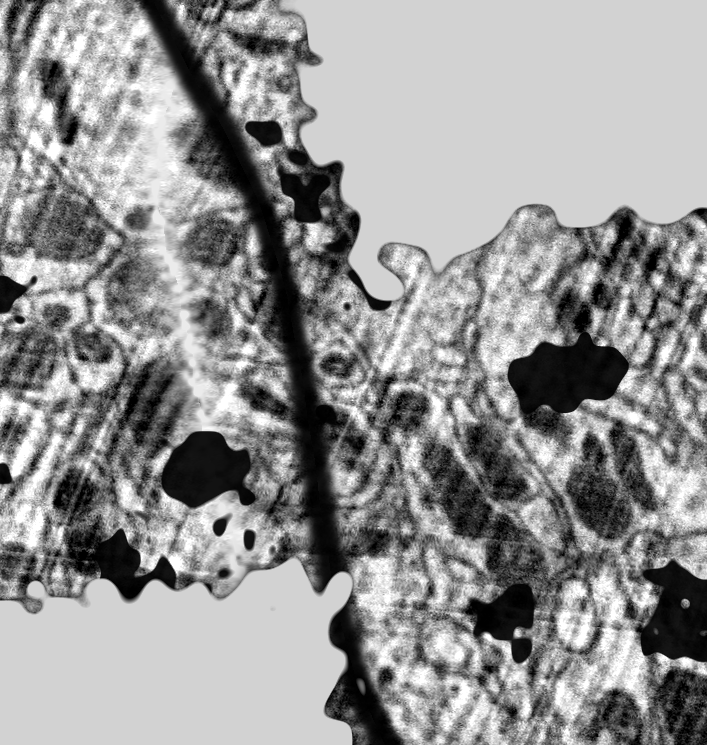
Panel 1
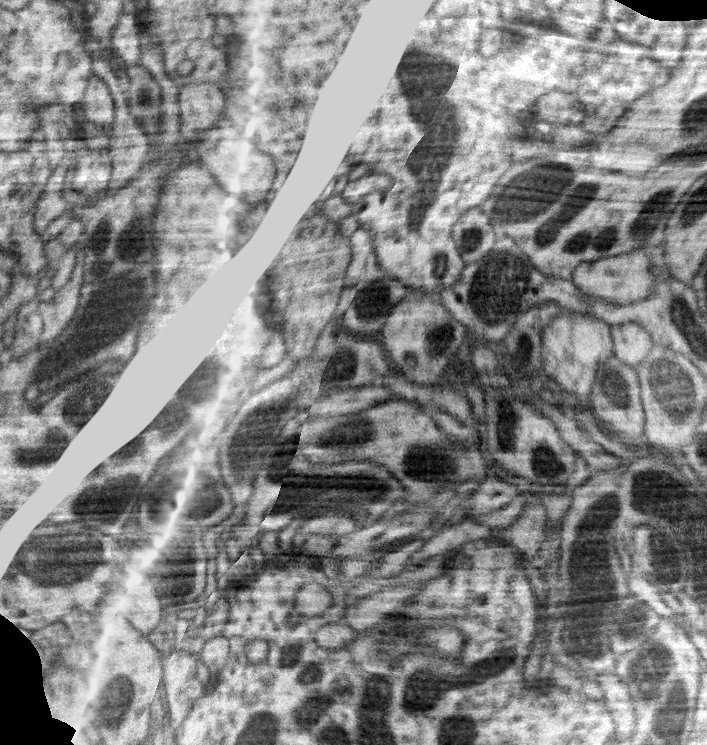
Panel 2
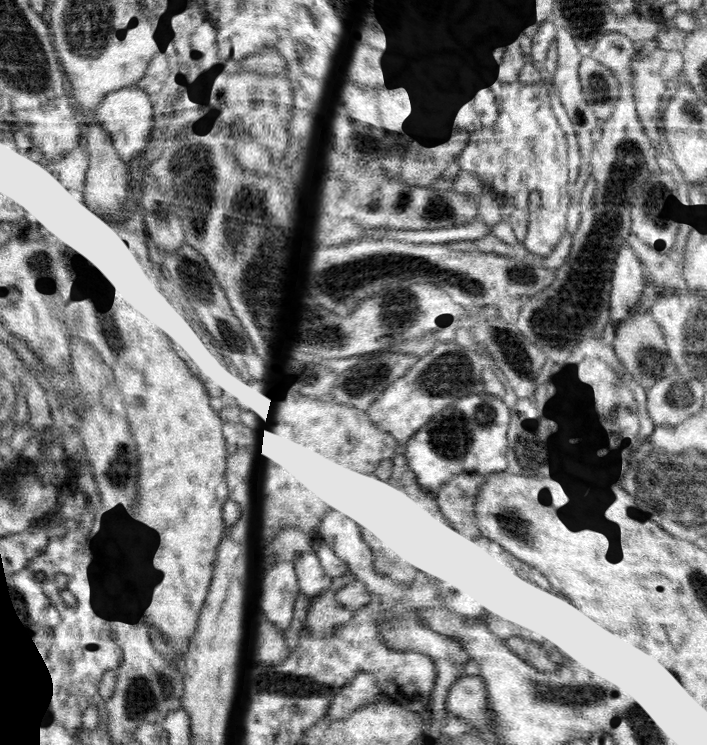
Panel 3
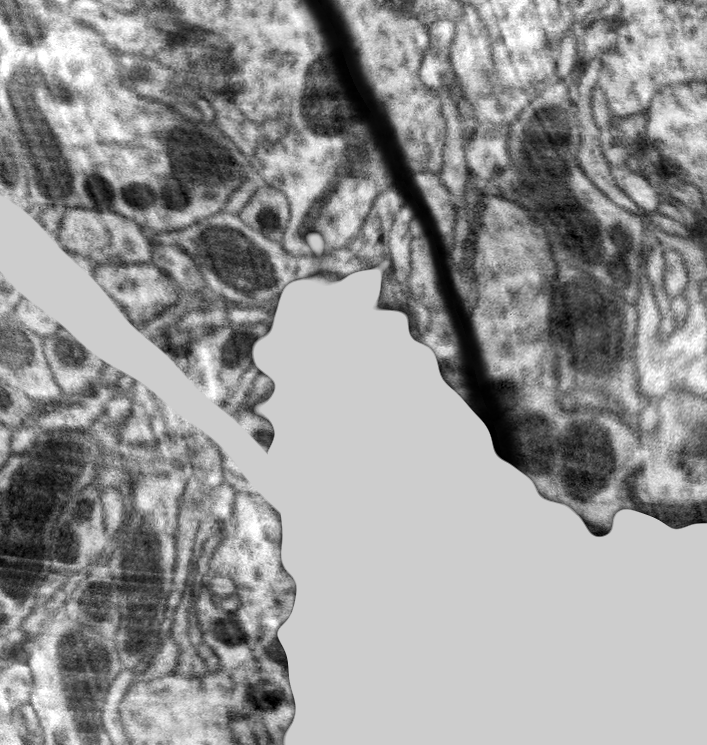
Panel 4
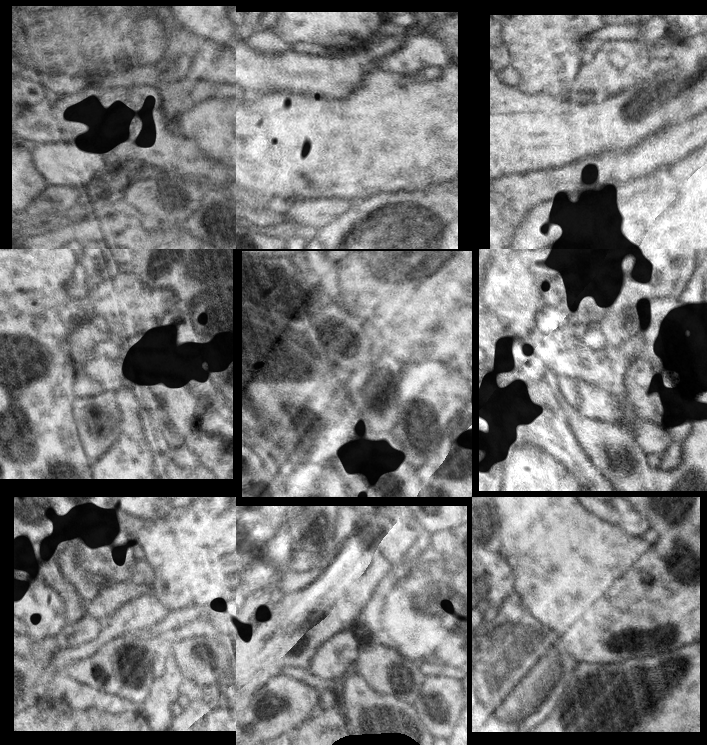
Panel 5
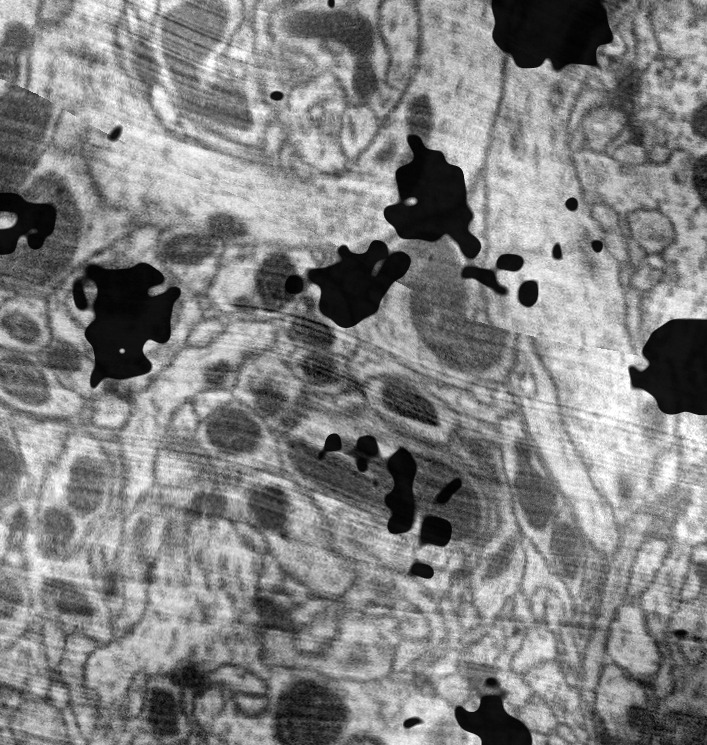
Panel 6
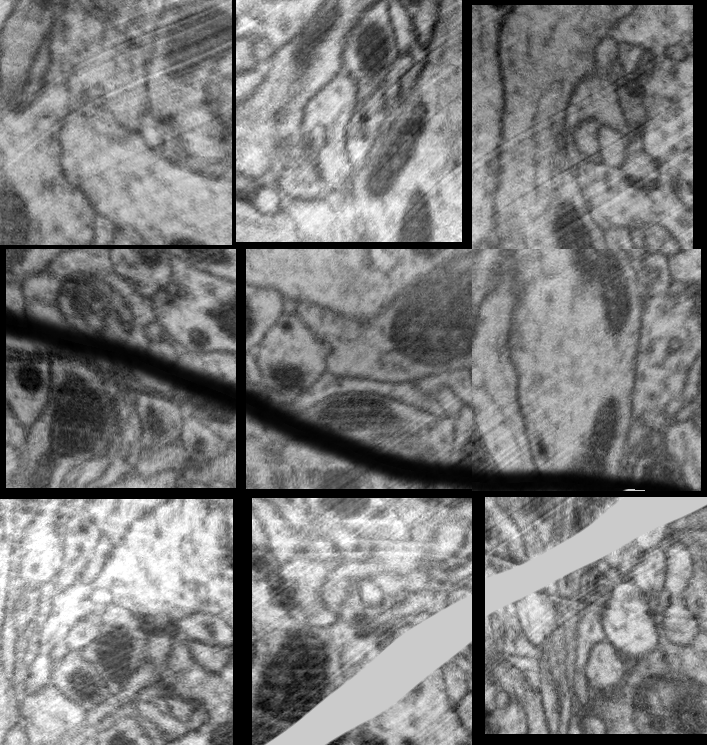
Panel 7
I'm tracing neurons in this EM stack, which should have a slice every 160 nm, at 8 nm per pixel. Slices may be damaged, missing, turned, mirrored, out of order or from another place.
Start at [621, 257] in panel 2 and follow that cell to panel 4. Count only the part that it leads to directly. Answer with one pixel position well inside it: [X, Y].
[109, 238]

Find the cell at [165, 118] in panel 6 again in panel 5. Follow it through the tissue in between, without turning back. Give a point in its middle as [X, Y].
[620, 512]

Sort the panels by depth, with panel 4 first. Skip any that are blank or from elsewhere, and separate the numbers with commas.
4, 2, 1, 3, 5, 6, 7

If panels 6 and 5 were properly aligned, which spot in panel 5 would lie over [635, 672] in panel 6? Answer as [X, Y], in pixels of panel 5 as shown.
[28, 158]

